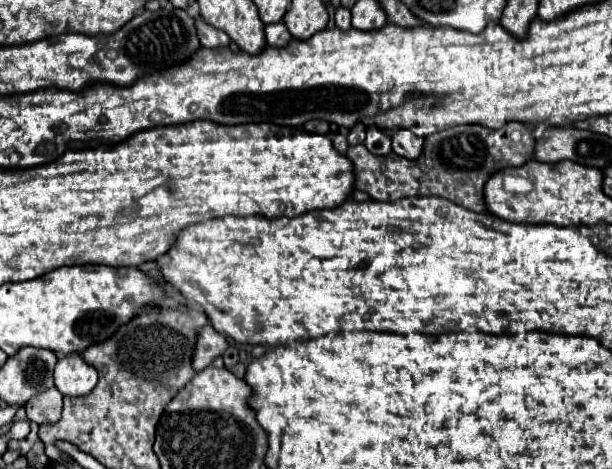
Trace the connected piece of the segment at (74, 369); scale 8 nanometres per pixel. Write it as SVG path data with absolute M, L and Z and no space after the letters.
M65 355L55 365L55 387L67 397L89 395L97 381L97 371L77 355Z

